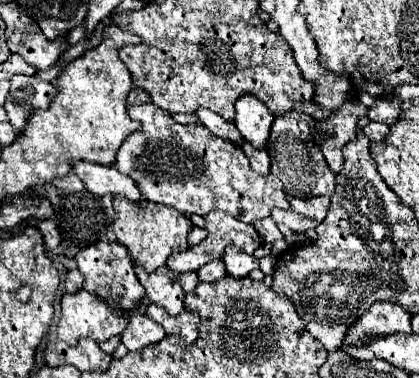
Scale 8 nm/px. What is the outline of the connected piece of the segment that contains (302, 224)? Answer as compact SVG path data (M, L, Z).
M272 209L272 217L274 217L274 221L276 221L278 225L286 225L288 229L292 229L292 231L296 231L296 233L304 233L304 231L314 229L314 227L318 225L318 221L308 219L308 217L296 213L296 211L292 211L292 209L288 209L288 211Z

